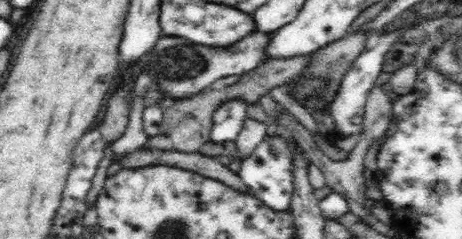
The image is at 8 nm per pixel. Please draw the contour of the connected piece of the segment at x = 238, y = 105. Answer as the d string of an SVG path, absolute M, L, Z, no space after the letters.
M241 99L223 101L212 114L210 139L215 143L234 141L247 118L248 103Z

